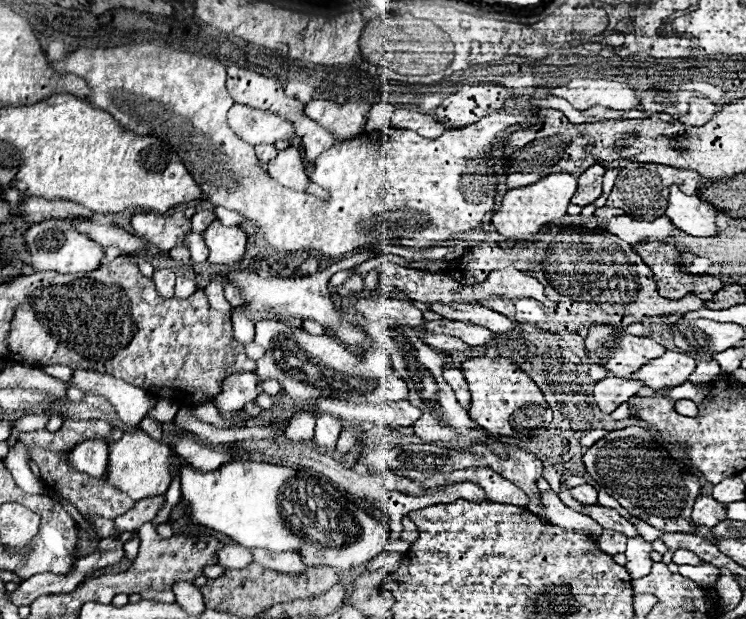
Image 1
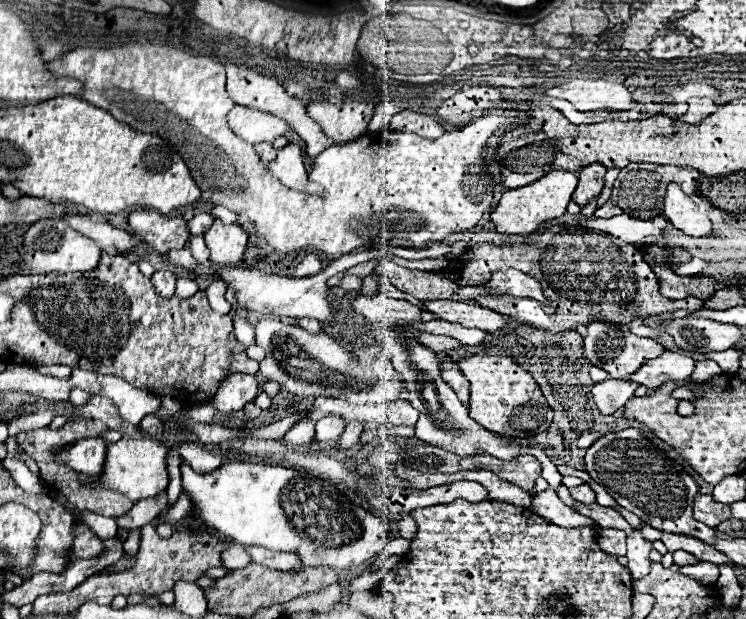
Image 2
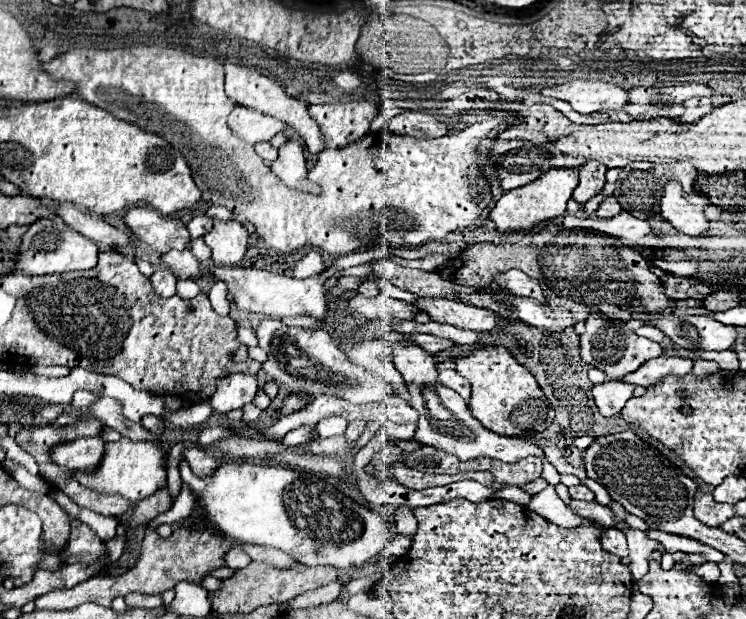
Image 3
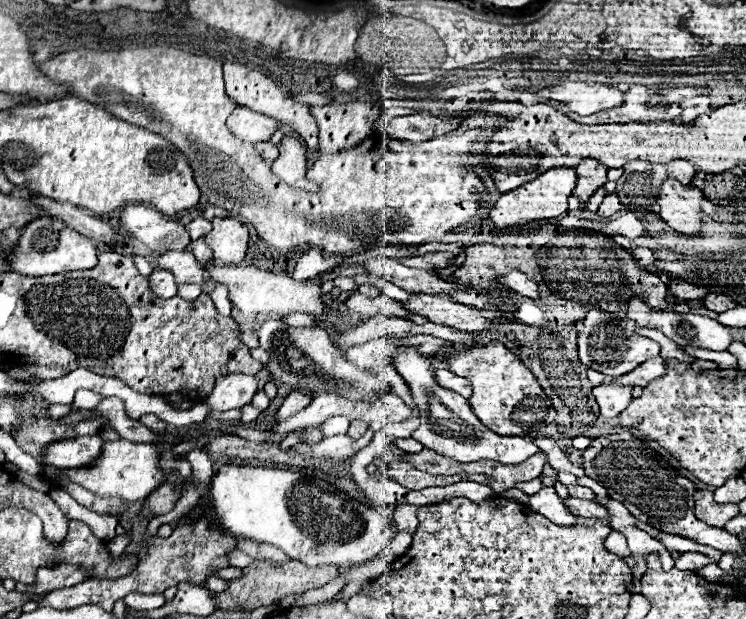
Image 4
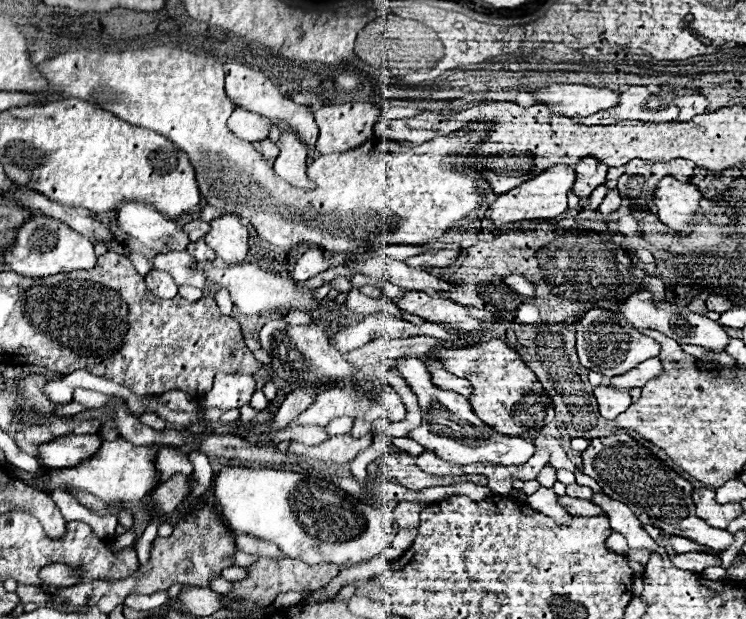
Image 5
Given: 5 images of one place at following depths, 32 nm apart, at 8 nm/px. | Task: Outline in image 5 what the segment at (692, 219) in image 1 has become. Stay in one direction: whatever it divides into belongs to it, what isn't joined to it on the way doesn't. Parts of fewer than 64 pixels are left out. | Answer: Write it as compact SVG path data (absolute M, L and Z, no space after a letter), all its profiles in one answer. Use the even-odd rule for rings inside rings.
M666 176L658 182L654 192L654 206L658 208L656 216L672 230L686 230L688 226L694 226L690 220L696 214L700 198L702 196L694 184Z

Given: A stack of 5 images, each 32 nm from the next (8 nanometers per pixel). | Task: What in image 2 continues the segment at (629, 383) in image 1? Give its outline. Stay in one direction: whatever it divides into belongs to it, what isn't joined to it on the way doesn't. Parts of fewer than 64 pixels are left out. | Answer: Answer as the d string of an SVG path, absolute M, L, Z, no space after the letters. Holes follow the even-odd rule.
M614 378L598 382L592 388L594 402L604 416L612 416L616 410L620 410L628 402L628 398L634 396L634 390L638 386L640 384L634 384L628 380L614 380Z

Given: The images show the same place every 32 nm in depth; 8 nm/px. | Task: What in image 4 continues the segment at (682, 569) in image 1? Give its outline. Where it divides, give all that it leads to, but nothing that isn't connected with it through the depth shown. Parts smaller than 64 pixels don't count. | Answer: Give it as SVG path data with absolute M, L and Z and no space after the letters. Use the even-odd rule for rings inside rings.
M708 564L708 566L704 566L702 570L698 570L698 574L700 574L704 580L708 580L708 582L718 582L720 578L722 578L723 571L717 564Z

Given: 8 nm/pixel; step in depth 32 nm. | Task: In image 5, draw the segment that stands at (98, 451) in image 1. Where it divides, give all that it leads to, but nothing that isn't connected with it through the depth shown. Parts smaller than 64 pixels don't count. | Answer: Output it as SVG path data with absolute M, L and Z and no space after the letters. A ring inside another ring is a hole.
M66 436L50 440L38 448L38 462L44 468L70 468L98 452L102 438L98 436Z

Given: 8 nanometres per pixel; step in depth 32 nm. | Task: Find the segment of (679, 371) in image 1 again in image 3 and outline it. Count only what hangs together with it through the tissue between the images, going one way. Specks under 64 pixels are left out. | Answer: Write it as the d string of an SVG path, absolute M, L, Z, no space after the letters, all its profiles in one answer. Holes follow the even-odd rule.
M658 356L654 360L648 360L646 364L642 364L642 368L626 374L624 378L620 378L626 384L636 384L636 386L644 386L648 388L650 384L656 384L658 380L662 380L668 374L676 374L676 376L684 376L692 372L692 360L686 358L670 358L670 356Z

